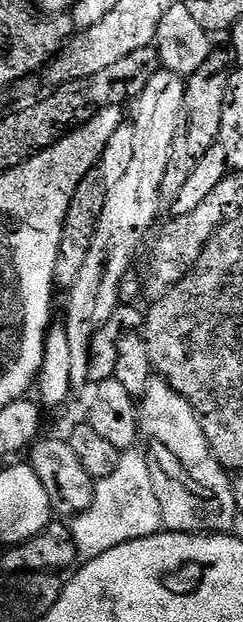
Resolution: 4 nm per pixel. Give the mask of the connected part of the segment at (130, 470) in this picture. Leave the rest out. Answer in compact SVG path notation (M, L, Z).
M121 452L114 475L106 475L96 481L94 503L85 513L71 518L70 528L74 543L85 558L97 557L114 547L122 547L122 543L146 539L161 532L164 520L162 507L158 503L158 491L152 478L153 466L149 458L141 453Z

